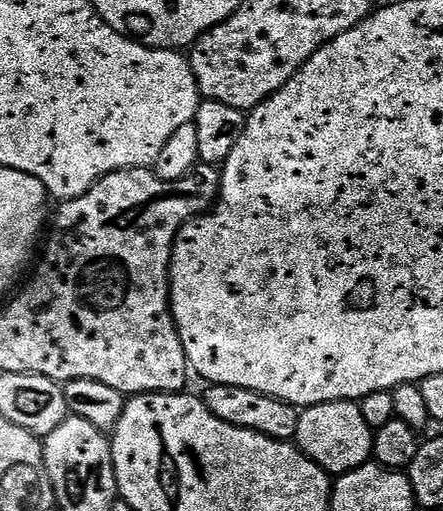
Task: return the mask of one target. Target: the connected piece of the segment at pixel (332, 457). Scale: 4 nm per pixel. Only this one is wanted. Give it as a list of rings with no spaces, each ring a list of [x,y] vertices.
[[[329,401],[319,405],[308,405],[299,412],[298,418],[300,427],[296,427],[294,441],[299,451],[308,459],[315,461],[325,473],[341,475],[353,469],[359,469],[361,465],[367,464],[371,460],[374,451],[374,430],[368,427],[368,423],[364,423],[364,415],[357,403]]]

